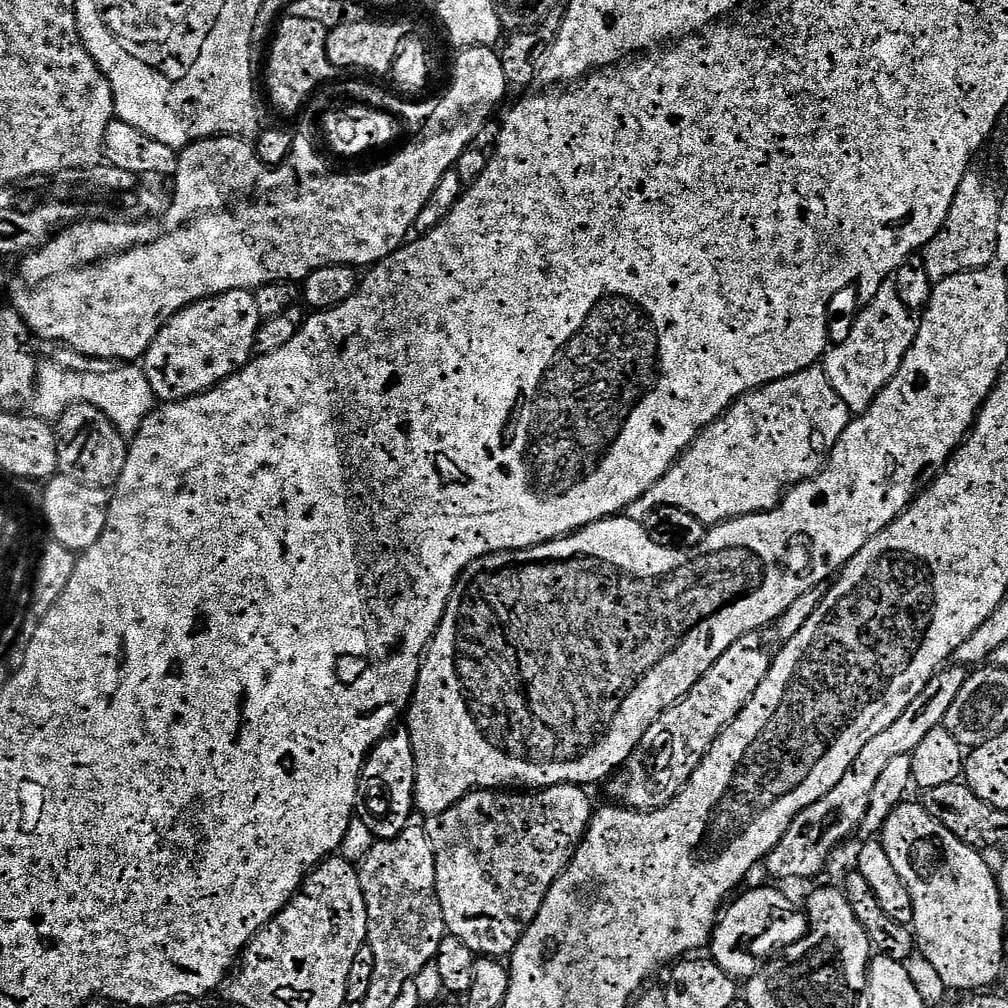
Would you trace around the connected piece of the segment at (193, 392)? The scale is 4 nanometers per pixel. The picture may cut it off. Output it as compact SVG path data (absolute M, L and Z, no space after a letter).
M246 288L230 290L199 300L171 316L142 357L144 373L154 390L157 401L189 400L191 396L199 396L200 393L207 392L216 384L233 376L238 369L253 359L261 319L258 306L254 302L254 295Z

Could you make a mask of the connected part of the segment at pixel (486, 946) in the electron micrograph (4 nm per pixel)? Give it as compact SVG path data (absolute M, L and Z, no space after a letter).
M559 784L553 788L541 788L536 791L528 790L477 790L467 792L462 799L454 802L450 810L442 810L442 814L429 816L426 820L426 831L430 842L434 846L436 855L436 893L438 902L442 906L442 918L447 935L458 938L470 946L470 950L480 956L494 956L497 958L511 957L513 950L518 946L522 934L534 922L538 910L542 910L544 895L554 886L556 879L564 872L564 867L572 861L572 855L576 847L584 839L584 831L592 821L594 804L588 801L588 796L583 787L579 784Z

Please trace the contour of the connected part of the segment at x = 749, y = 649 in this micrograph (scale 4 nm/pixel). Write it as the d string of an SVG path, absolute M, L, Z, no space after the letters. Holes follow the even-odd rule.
M751 632L734 642L679 703L667 708L651 724L631 758L611 777L612 796L616 799L613 801L637 812L653 812L683 790L722 729L743 710L769 672L772 652L762 645L761 638L759 633ZM666 743L669 754L661 758L660 766L654 770L654 752L662 751Z

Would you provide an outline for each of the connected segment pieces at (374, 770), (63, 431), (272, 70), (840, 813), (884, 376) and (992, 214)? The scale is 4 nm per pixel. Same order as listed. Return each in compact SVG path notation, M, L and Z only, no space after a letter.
M396 726L372 747L364 769L360 772L360 789L356 795L354 816L364 823L366 831L376 840L393 840L410 826L410 820L400 816L393 828L388 828L388 812L404 812L416 808L416 759L407 727Z
M69 404L55 425L59 475L69 476L80 484L111 489L126 466L129 441L113 426L110 418L89 404Z
M285 15L277 23L270 41L266 65L268 64L268 92L272 95L273 106L282 115L294 115L304 103L309 103L310 97L317 91L315 88L319 84L327 85L327 80L334 75L328 57L328 33L329 29L324 28L322 22L314 22L311 18Z
M871 754L858 757L830 794L818 798L818 802L799 812L794 822L790 822L790 830L782 834L782 842L778 842L768 856L766 867L769 874L780 880L808 880L818 875L827 866L832 851L843 840L860 832L860 823L866 818L866 810L870 806L870 794L874 794L877 771L878 760L876 764Z
M889 282L874 294L864 305L864 309L856 316L848 337L840 345L829 347L822 357L822 367L826 378L830 378L830 386L846 402L849 413L859 414L870 410L874 398L898 374L902 366L902 358L910 350L916 337L917 317L898 298L895 283Z
M970 170L964 175L962 186L958 186L958 194L954 194L954 202L950 202L950 214L946 214L946 222L942 226L942 230L938 230L938 234L934 234L934 238L922 250L926 262L926 274L930 274L933 282L945 280L954 274L987 268L996 259L1001 197L996 196L995 190L988 185L987 178L976 171Z

